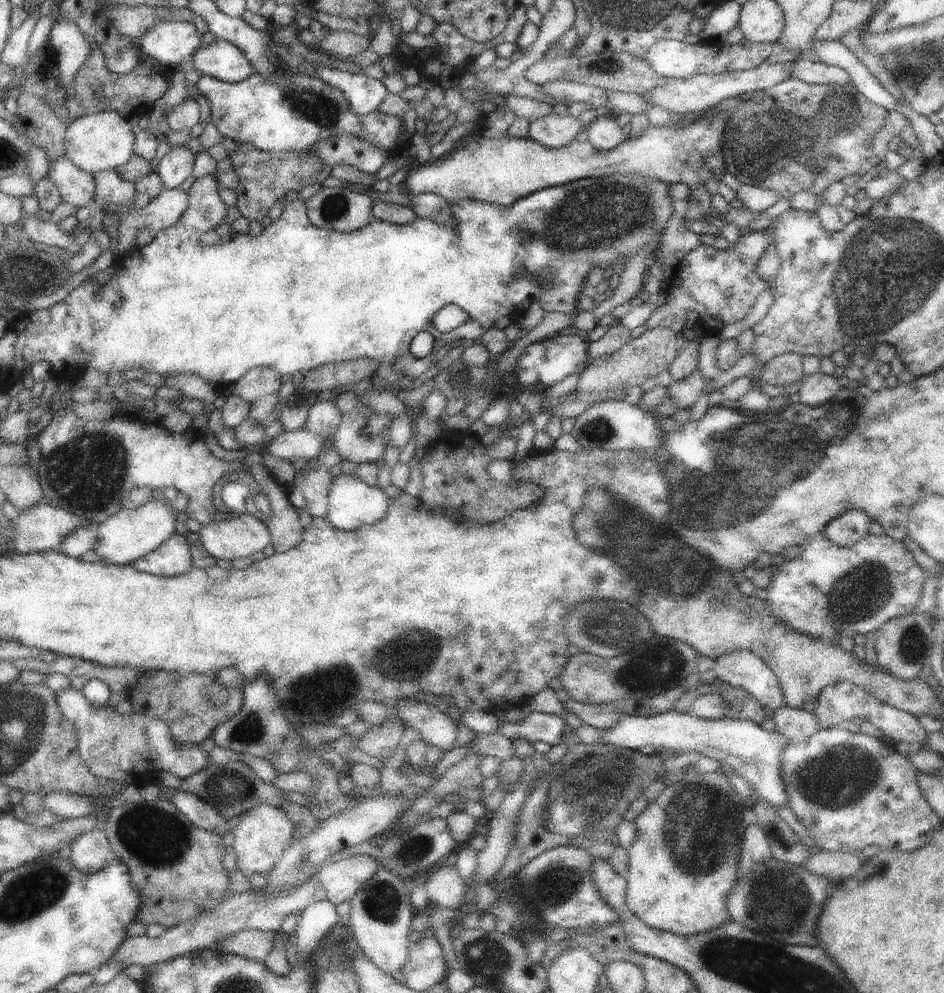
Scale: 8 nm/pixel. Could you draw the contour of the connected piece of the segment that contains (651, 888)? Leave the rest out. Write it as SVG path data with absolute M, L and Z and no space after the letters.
M688 768L684 776L668 784L633 820L637 833L628 851L628 908L647 925L662 932L690 936L713 931L729 920L728 892L735 886L742 860L742 840L746 832L746 804L720 771L699 773Z

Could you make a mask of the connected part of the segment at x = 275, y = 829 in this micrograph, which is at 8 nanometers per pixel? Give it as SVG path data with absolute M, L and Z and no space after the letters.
M272 805L254 806L247 810L233 828L233 846L236 854L236 868L244 876L249 874L266 875L278 864L281 854L293 843L295 824L292 824L280 807Z

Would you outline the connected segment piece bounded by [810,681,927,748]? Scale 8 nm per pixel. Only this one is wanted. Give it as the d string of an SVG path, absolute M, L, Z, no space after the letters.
M840 681L823 688L818 695L817 702L810 710L814 713L820 729L838 728L841 722L858 716L858 718L867 720L882 730L884 739L894 745L906 746L910 742L916 742L916 744L921 744L923 748L923 744L926 743L927 732L913 714L904 714L896 707L880 702L861 686L848 681Z

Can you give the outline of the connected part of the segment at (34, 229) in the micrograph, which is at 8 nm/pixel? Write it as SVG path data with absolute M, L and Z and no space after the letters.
M25 212L22 222L23 235L33 242L42 242L42 244L48 244L48 246L59 246L70 250L73 254L77 254L82 249L69 234L58 229L54 220L43 221L36 217L34 213Z

